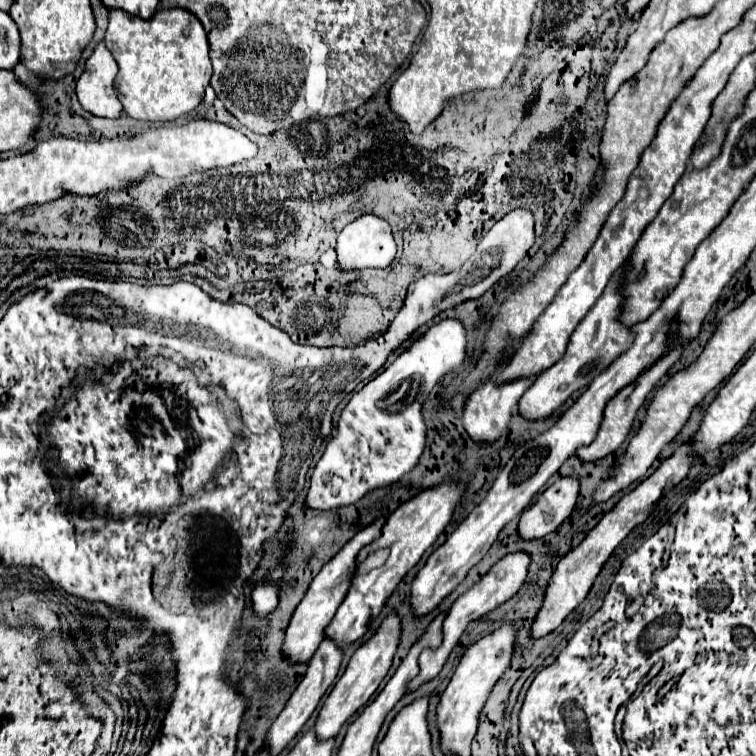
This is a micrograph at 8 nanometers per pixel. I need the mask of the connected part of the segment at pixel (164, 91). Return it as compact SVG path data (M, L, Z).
M114 8L110 10L110 24L104 44L112 52L120 68L114 80L114 88L128 116L150 122L170 122L194 110L204 98L204 88L208 86L212 76L212 62L208 56L210 44L204 26L200 24L200 20L196 20L196 16L192 16L192 12L182 8L162 8L152 18L144 20L140 16L132 16L124 10Z

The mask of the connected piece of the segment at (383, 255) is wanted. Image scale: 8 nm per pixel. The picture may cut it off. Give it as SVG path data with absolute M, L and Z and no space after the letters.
M362 214L354 222L350 222L338 236L336 244L338 252L338 266L342 270L360 270L360 268L388 268L396 256L396 242L392 236L392 226L376 216L376 214Z

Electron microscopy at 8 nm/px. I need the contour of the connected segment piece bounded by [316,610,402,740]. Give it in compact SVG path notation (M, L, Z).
M392 610L388 612L388 616L382 620L380 628L372 634L372 638L364 644L360 644L360 648L354 652L354 656L350 658L348 662L348 668L344 670L344 674L340 676L340 680L334 684L332 692L328 694L320 714L318 714L318 722L316 722L316 734L326 740L326 738L332 738L340 732L342 724L360 708L364 706L370 696L378 690L380 682L384 680L384 676L388 674L390 666L392 666L392 658L398 650L398 644L400 644L400 634L402 634L402 616Z

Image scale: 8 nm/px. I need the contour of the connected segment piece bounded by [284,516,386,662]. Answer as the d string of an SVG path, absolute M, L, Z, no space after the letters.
M380 516L376 518L372 524L368 524L366 528L362 528L360 532L354 534L352 540L348 540L338 554L334 554L330 558L330 562L324 564L324 568L320 570L320 574L312 580L306 596L302 598L302 602L298 604L298 608L294 610L294 616L290 620L290 626L286 630L286 642L284 642L284 654L288 656L288 660L292 662L308 662L314 654L314 650L318 648L318 644L324 640L324 632L326 632L326 626L332 622L338 606L342 604L348 588L350 588L350 582L352 582L352 576L356 572L356 556L358 552L370 544L372 540L376 540L380 536L380 530L386 522L386 516Z

